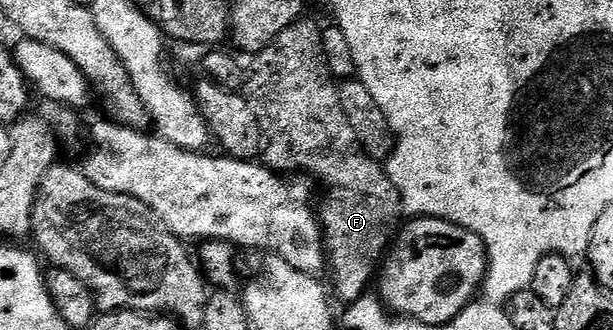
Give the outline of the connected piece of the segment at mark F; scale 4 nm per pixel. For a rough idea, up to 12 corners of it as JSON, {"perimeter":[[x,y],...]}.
{"perimeter":[[309,18],[251,59],[261,163],[326,187],[324,256],[347,306],[403,211],[361,148]]}

